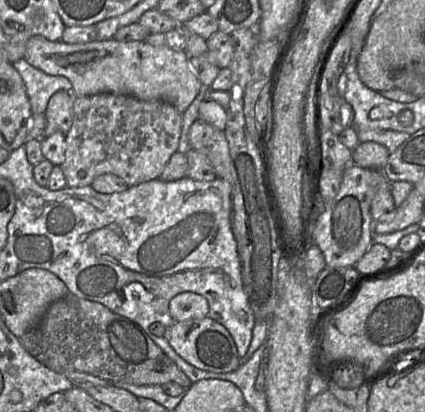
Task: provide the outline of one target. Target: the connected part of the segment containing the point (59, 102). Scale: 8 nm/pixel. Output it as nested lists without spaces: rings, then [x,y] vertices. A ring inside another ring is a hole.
[[[57,91],[49,99],[44,113],[46,126],[43,138],[54,132],[67,134],[73,123],[73,100],[74,95],[71,91]]]

